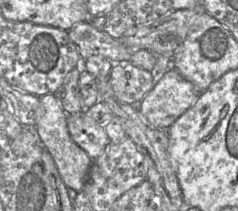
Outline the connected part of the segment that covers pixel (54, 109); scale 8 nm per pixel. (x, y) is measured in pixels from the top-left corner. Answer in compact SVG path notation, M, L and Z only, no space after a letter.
M54 94L40 97L40 117L35 126L46 150L52 155L59 174L67 188L80 193L86 183L87 176L93 160L71 138L67 126L68 114L61 107Z

